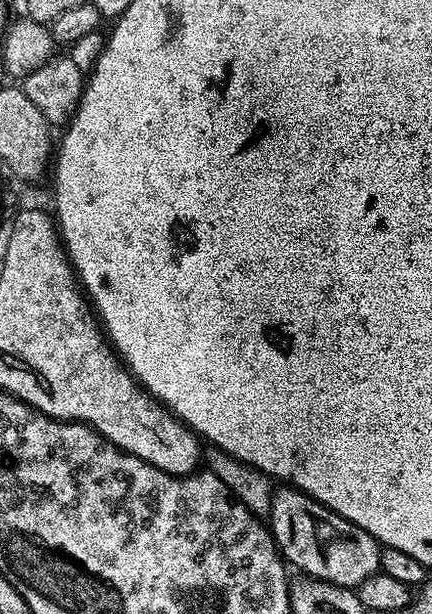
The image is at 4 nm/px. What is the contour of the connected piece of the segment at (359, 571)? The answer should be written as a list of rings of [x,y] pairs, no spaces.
[[[283,485],[280,488],[280,491],[278,488],[271,496],[269,530],[279,554],[292,568],[295,566],[299,570],[296,572],[312,579],[332,583],[338,587],[355,589],[358,588],[361,581],[365,581],[370,575],[379,571],[381,544],[378,539],[374,539],[365,529],[353,525],[353,521],[341,517],[323,503],[318,503],[313,497],[306,495],[304,491],[299,491],[290,485]]]

